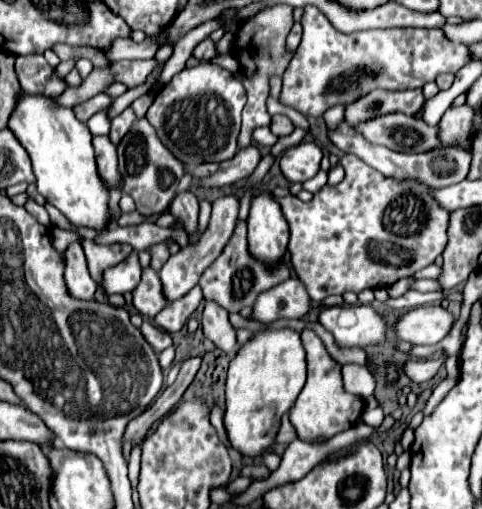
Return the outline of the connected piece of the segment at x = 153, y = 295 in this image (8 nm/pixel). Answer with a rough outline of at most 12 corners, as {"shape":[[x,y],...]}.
{"shape":[[143,268],[133,306],[153,318],[163,306],[159,276]]}

